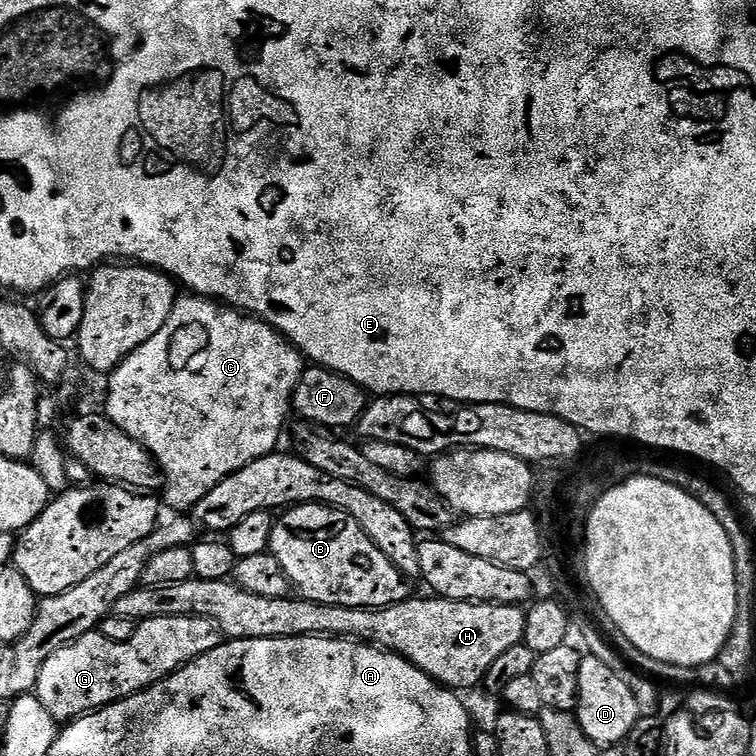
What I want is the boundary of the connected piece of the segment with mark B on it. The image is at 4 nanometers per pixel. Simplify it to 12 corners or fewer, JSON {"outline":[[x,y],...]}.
{"outline":[[300,502],[272,556],[305,600],[387,608],[406,578],[347,516]]}

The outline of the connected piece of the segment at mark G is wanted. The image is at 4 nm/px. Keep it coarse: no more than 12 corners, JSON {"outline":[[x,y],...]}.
{"outline":[[206,616],[99,630],[46,658],[34,695],[71,722],[217,648]]}

